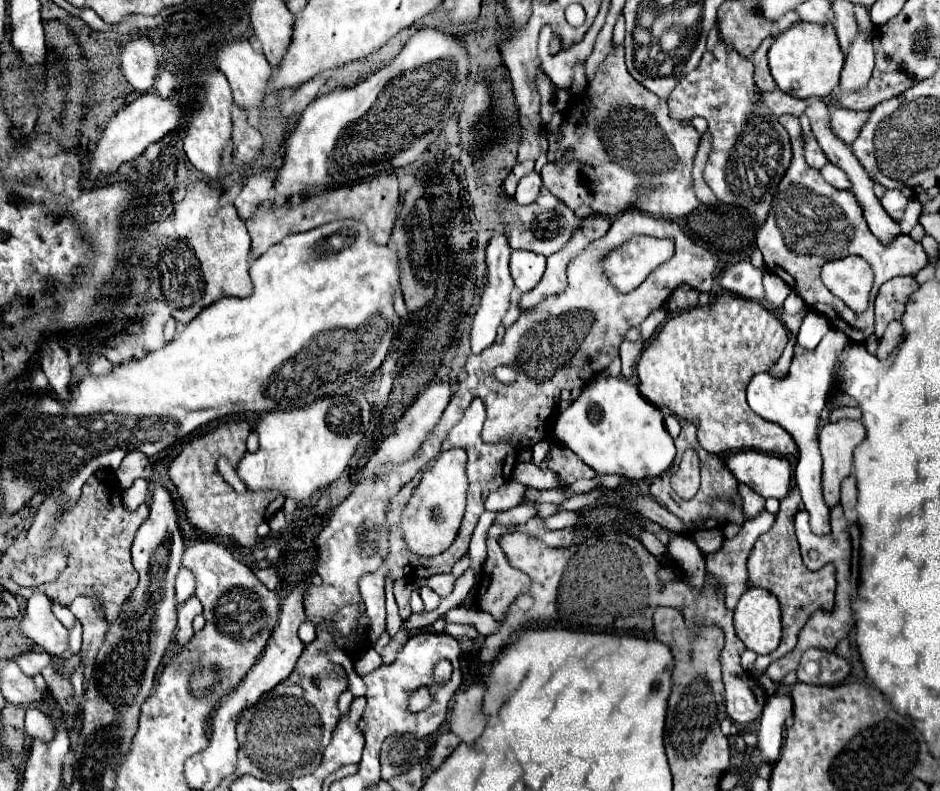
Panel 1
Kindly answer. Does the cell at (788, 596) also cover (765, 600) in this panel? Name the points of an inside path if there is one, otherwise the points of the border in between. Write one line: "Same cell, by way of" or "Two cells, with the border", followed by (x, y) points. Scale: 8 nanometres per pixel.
Two cells, with the border (752, 586), (767, 589), (767, 591), (771, 591), (773, 595), (777, 596), (781, 606), (782, 622), (784, 625), (779, 648), (770, 655), (758, 656)

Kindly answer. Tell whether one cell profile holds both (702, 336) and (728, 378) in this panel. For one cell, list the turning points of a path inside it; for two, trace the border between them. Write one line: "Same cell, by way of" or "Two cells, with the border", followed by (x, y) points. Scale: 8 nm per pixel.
Same cell, by way of (705, 344), (719, 350)

